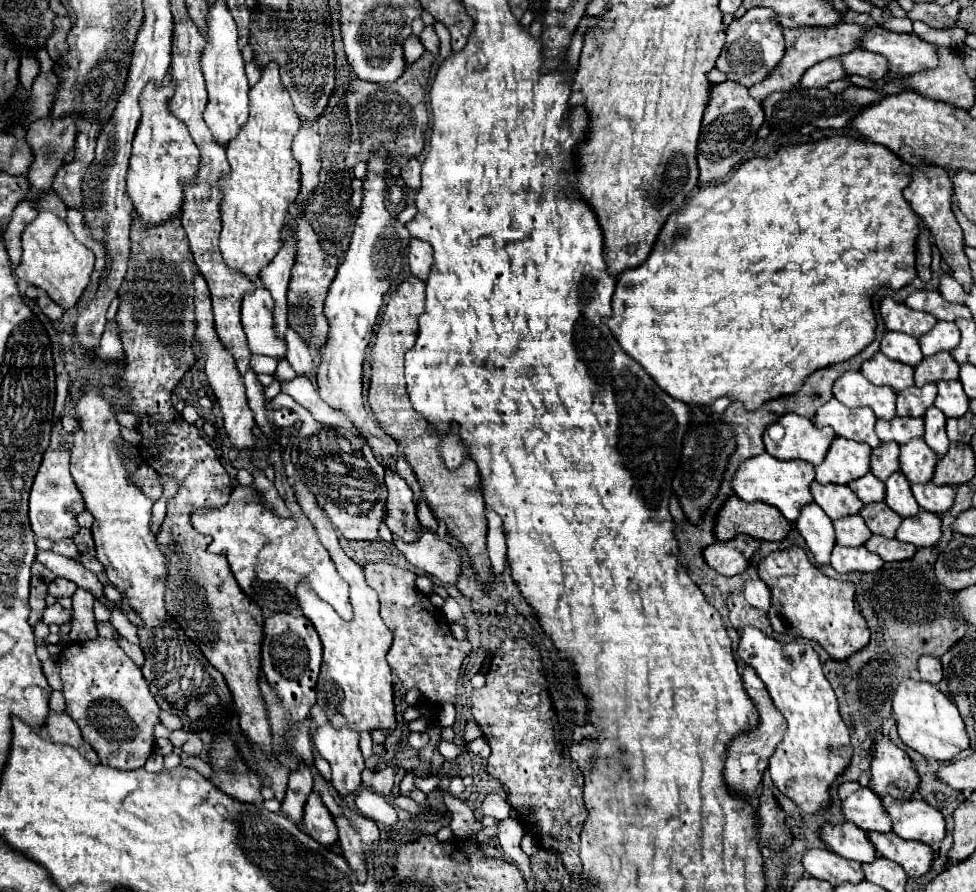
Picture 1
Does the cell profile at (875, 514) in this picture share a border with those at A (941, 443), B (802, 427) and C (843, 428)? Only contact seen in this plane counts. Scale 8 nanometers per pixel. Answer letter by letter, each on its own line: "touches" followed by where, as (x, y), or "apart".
A: apart
B: apart
C: apart

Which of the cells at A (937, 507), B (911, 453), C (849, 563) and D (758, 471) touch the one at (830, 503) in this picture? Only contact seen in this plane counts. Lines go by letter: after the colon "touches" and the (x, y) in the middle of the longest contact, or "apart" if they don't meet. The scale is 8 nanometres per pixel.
A: apart
B: apart
C: apart
D: touches (810, 491)

